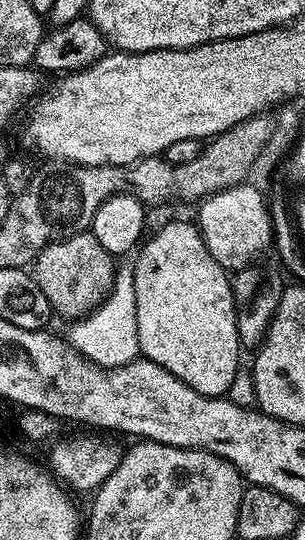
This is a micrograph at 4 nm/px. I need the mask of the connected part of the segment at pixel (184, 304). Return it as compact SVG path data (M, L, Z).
M177 220L174 224L163 225L151 236L140 245L136 253L137 260L133 264L133 311L139 334L140 355L163 366L199 394L224 397L235 374L242 367L243 351L235 322L230 273L219 266L215 258L211 258L211 250L207 250L196 223L184 224Z

